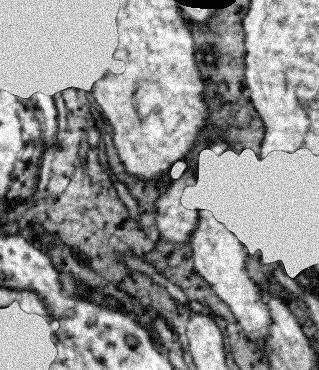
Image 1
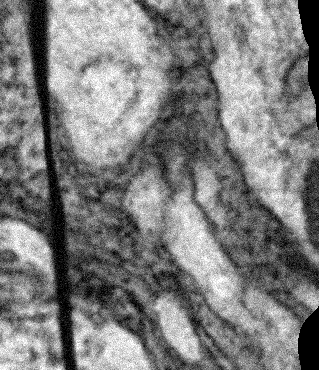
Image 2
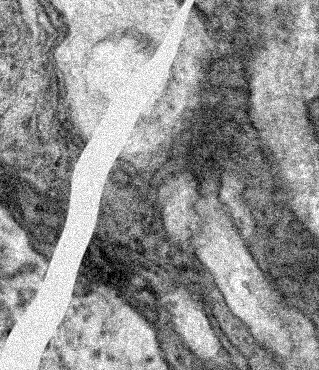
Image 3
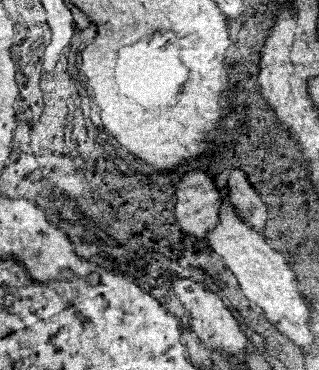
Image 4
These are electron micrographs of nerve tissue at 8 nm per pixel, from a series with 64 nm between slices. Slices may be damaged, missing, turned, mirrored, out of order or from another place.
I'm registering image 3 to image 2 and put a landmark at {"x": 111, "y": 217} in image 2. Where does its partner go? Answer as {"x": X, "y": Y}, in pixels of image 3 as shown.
{"x": 137, "y": 205}

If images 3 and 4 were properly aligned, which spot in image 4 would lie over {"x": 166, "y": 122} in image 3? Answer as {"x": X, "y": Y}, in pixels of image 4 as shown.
{"x": 177, "y": 110}

